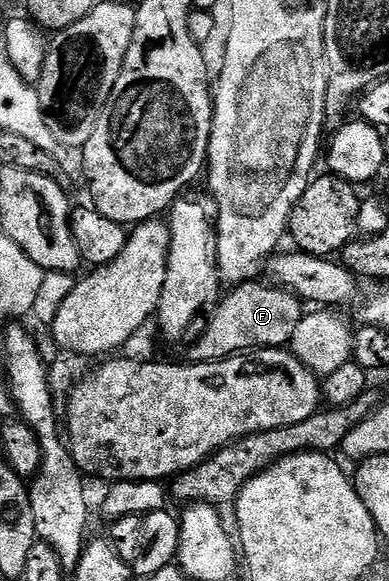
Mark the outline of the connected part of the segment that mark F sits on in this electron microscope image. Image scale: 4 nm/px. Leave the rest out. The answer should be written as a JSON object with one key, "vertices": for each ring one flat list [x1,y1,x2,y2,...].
{"vertices":[[274,282,259,283,236,284,228,291,231,292,228,296,226,293,214,305,212,312,215,313,206,317,207,325,204,326,199,341,191,348,190,359,194,363,224,360,257,348,282,348,290,345,293,334,305,315,304,301]]}

